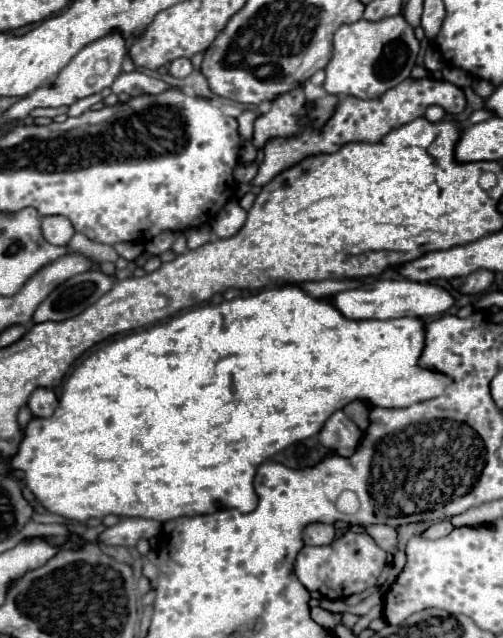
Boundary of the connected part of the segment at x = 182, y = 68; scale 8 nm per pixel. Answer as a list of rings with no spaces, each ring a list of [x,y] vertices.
[[[176,59],[170,65],[170,75],[172,77],[188,77],[192,71],[194,71],[194,67],[192,67],[190,59]]]

